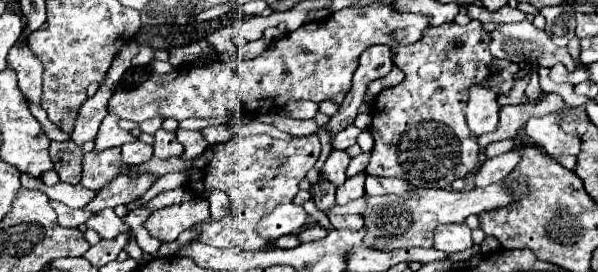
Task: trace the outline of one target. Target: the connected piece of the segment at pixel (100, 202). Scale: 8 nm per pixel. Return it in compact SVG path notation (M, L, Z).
M119 175L107 187L97 191L95 199L91 199L85 205L85 211L97 213L97 211L101 211L105 207L127 205L127 203L143 197L153 183L155 183L155 179L145 179L145 175L141 179L129 179L127 175Z

